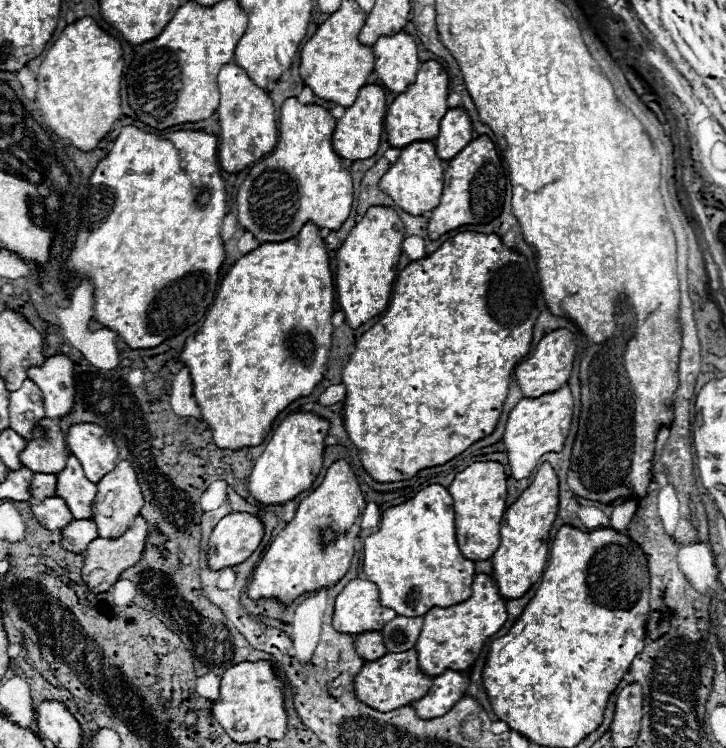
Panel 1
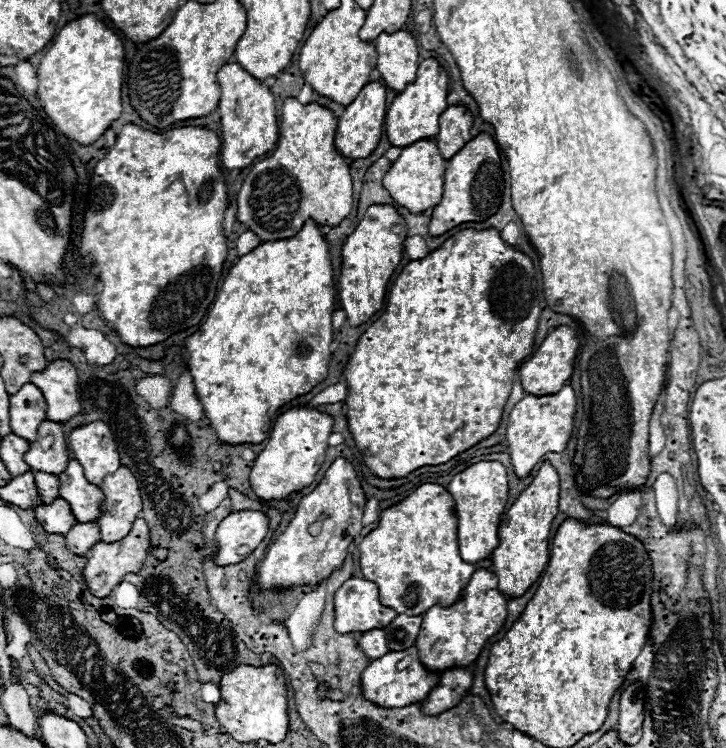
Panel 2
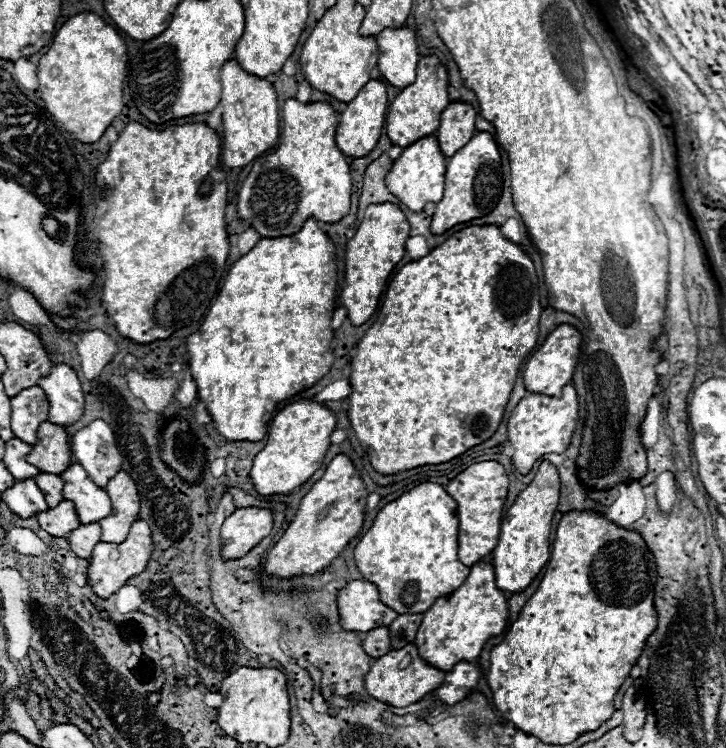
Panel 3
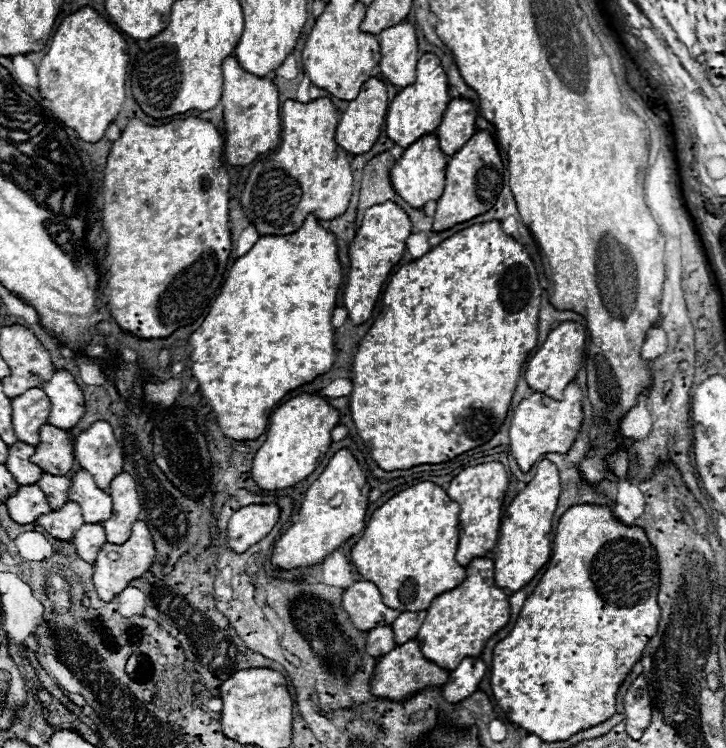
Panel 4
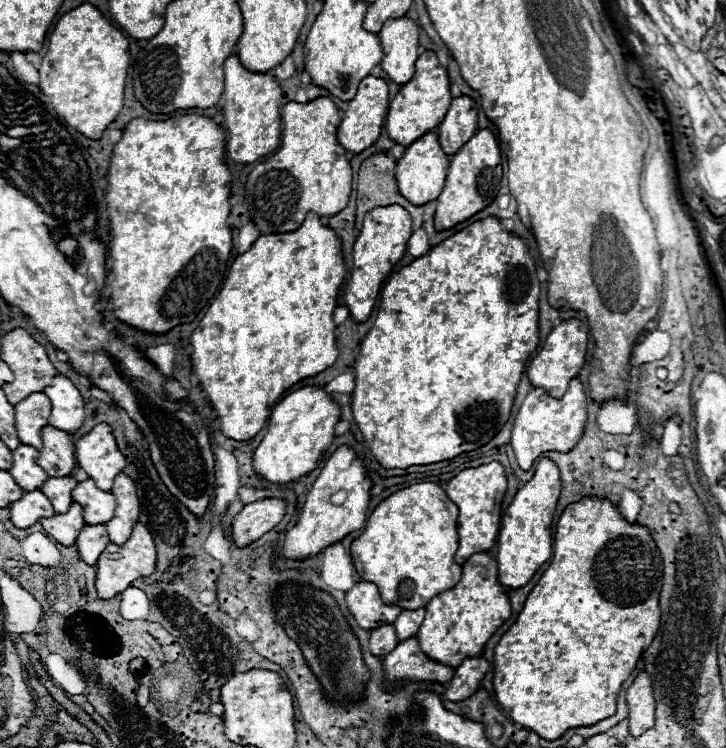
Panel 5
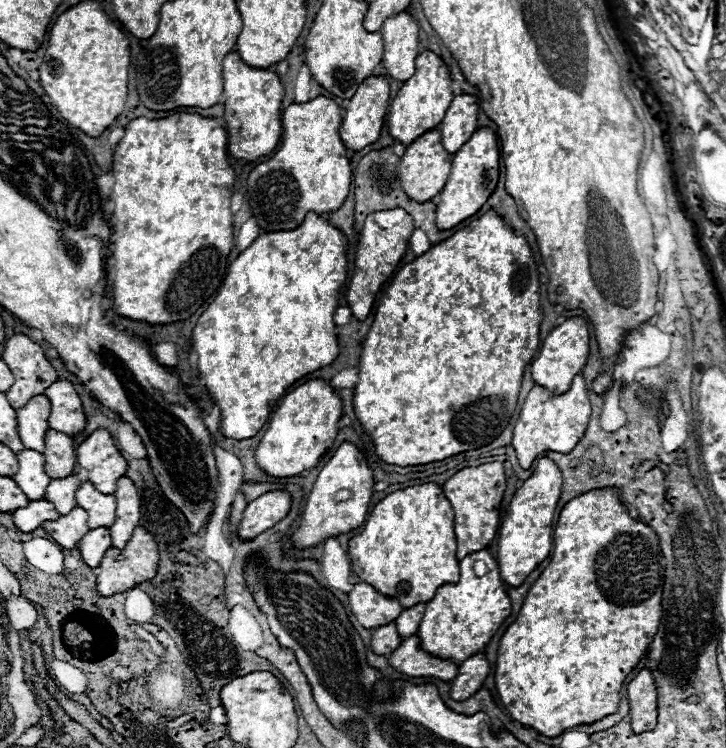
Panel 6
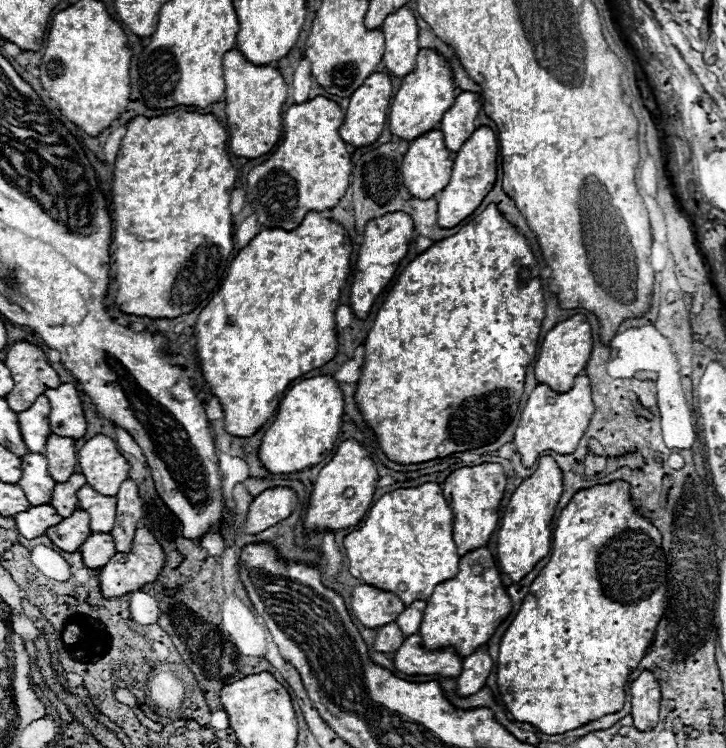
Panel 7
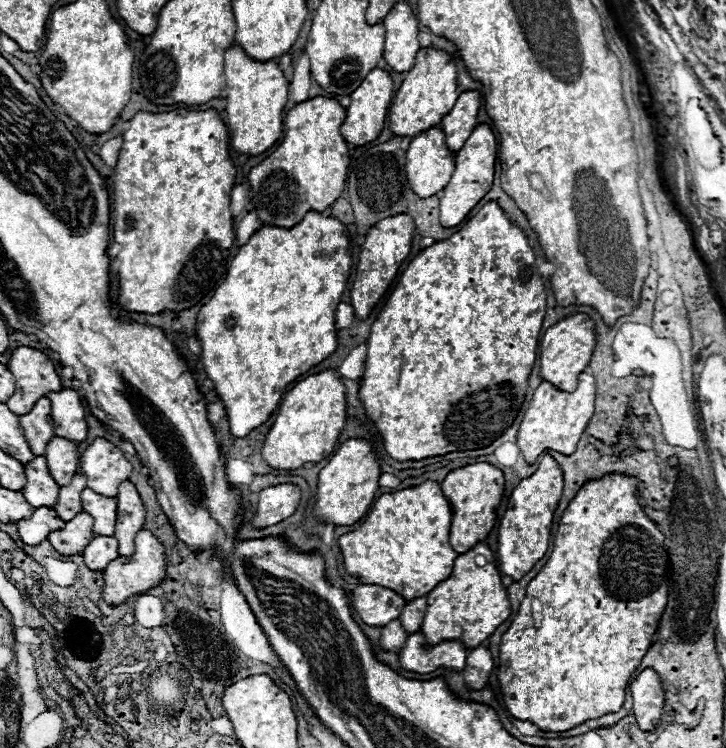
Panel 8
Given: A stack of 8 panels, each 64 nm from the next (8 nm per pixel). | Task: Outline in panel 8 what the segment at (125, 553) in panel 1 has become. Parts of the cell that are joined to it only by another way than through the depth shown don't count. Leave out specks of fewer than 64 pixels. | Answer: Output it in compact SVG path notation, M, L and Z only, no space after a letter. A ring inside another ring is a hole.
M140 530L136 534L134 542L136 542L136 552L132 556L118 556L104 568L102 598L108 604L120 604L128 596L138 596L140 592L146 592L148 588L160 584L166 576L166 552L164 552L164 546L160 544L160 540L152 532Z

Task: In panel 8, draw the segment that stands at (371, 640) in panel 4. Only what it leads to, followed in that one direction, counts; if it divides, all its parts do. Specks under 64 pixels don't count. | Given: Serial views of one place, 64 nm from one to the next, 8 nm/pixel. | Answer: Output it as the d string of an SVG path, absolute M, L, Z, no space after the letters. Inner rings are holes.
M392 620L388 622L386 626L382 626L382 632L380 632L380 646L382 650L390 650L390 652L398 652L404 642L406 642L408 634L404 632L402 624L398 620Z

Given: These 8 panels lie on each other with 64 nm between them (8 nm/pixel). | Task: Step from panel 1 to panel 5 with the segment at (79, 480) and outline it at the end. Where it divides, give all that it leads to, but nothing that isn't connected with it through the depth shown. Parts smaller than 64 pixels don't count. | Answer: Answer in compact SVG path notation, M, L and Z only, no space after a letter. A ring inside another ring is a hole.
M86 478L76 484L76 488L72 490L72 500L82 506L86 524L106 524L114 516L114 496L110 492L100 490L92 478Z

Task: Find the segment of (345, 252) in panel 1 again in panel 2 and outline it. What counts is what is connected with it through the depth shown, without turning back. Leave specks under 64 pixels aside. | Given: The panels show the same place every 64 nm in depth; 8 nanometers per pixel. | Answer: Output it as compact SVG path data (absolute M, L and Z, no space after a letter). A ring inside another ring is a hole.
M374 204L366 210L366 216L360 220L356 230L346 238L342 246L342 268L338 276L338 300L350 326L360 326L378 310L382 310L388 282L404 254L402 244L406 236L408 226L398 210L388 204Z

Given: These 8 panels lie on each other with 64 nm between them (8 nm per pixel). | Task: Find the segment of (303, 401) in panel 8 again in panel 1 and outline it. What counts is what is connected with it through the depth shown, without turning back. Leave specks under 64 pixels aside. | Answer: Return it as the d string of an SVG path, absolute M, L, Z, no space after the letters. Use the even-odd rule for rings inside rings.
M310 412L290 414L272 434L266 450L254 462L248 478L250 494L262 504L284 504L296 498L300 492L312 488L312 482L320 474L324 438L328 436L328 422Z

